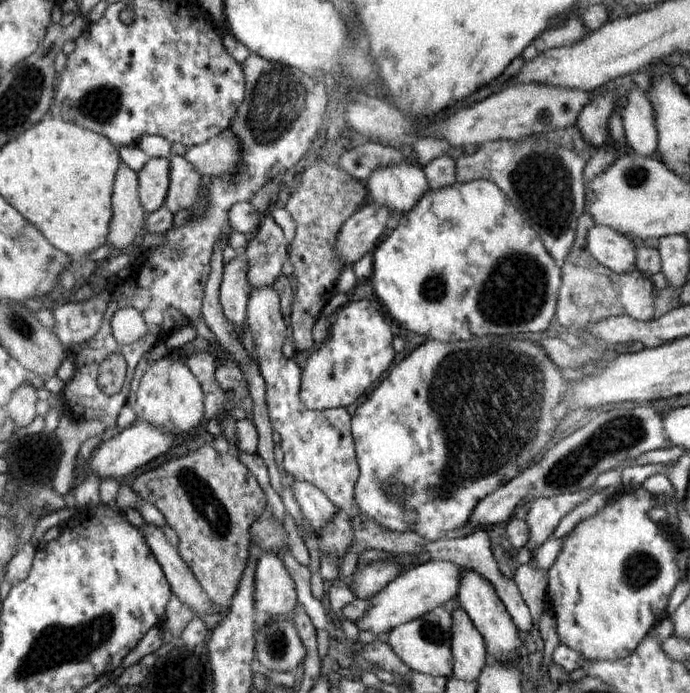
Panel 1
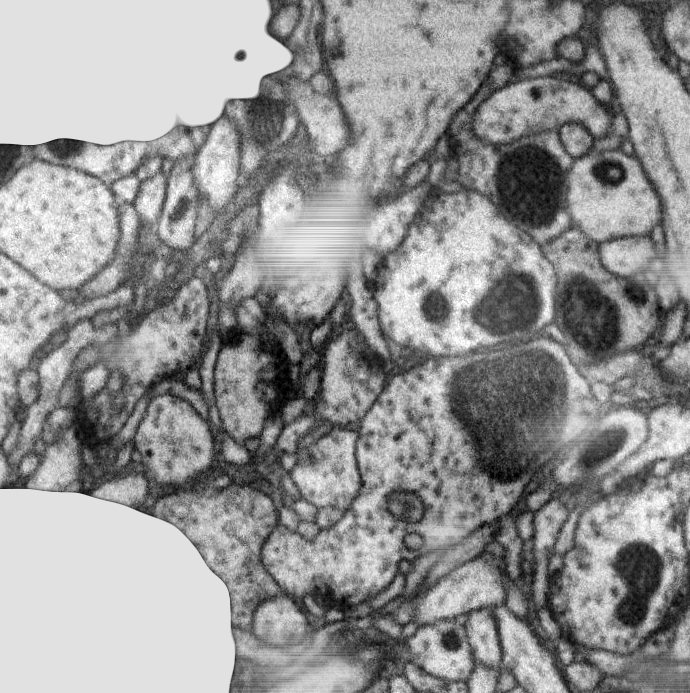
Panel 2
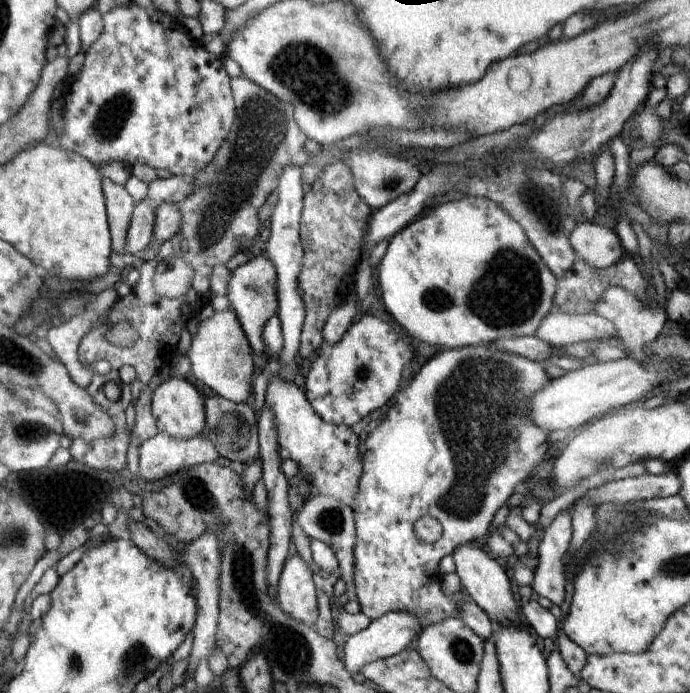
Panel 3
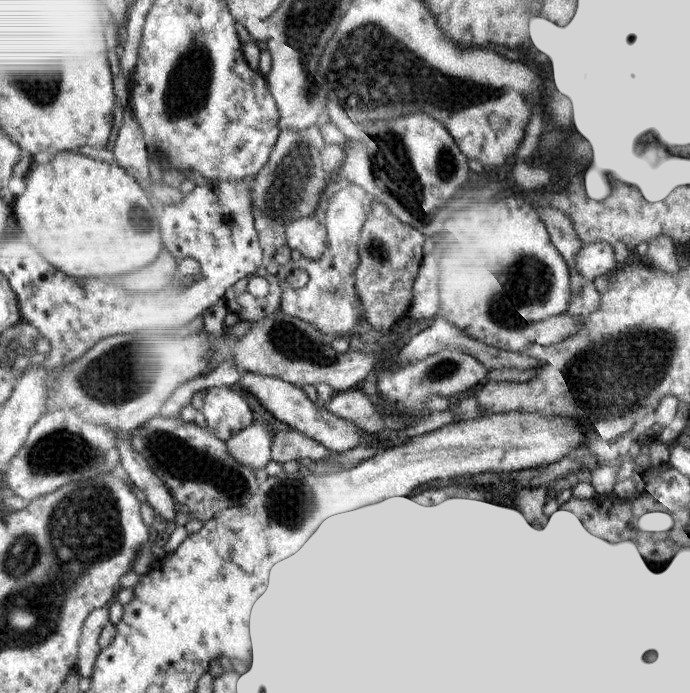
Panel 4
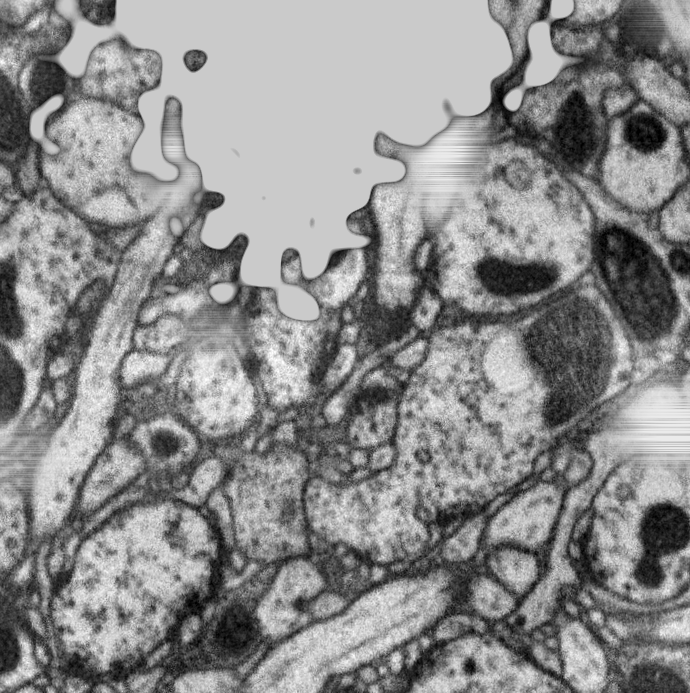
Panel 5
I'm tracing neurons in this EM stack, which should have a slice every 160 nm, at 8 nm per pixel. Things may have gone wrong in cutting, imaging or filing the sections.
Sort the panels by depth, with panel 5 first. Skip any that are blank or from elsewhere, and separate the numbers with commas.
5, 2, 1, 3, 4

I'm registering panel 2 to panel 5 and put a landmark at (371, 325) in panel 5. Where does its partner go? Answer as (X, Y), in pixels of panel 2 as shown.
(327, 378)

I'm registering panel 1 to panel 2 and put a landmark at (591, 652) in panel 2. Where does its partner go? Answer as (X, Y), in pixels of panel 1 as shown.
(571, 649)

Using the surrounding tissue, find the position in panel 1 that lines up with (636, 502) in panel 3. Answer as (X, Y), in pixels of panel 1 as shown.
(625, 502)

